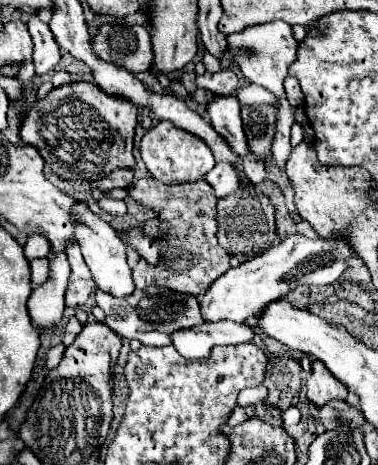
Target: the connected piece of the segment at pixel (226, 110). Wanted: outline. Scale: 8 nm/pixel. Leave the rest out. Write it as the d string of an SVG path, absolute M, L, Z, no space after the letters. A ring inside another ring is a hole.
M215 95L209 103L207 103L207 115L211 125L215 125L215 129L219 129L219 133L223 133L223 139L231 145L231 149L235 149L235 153L239 153L239 157L247 157L247 159L255 159L251 157L251 153L247 153L247 139L243 137L243 127L241 127L241 117L239 117L239 103L235 97L231 95Z

